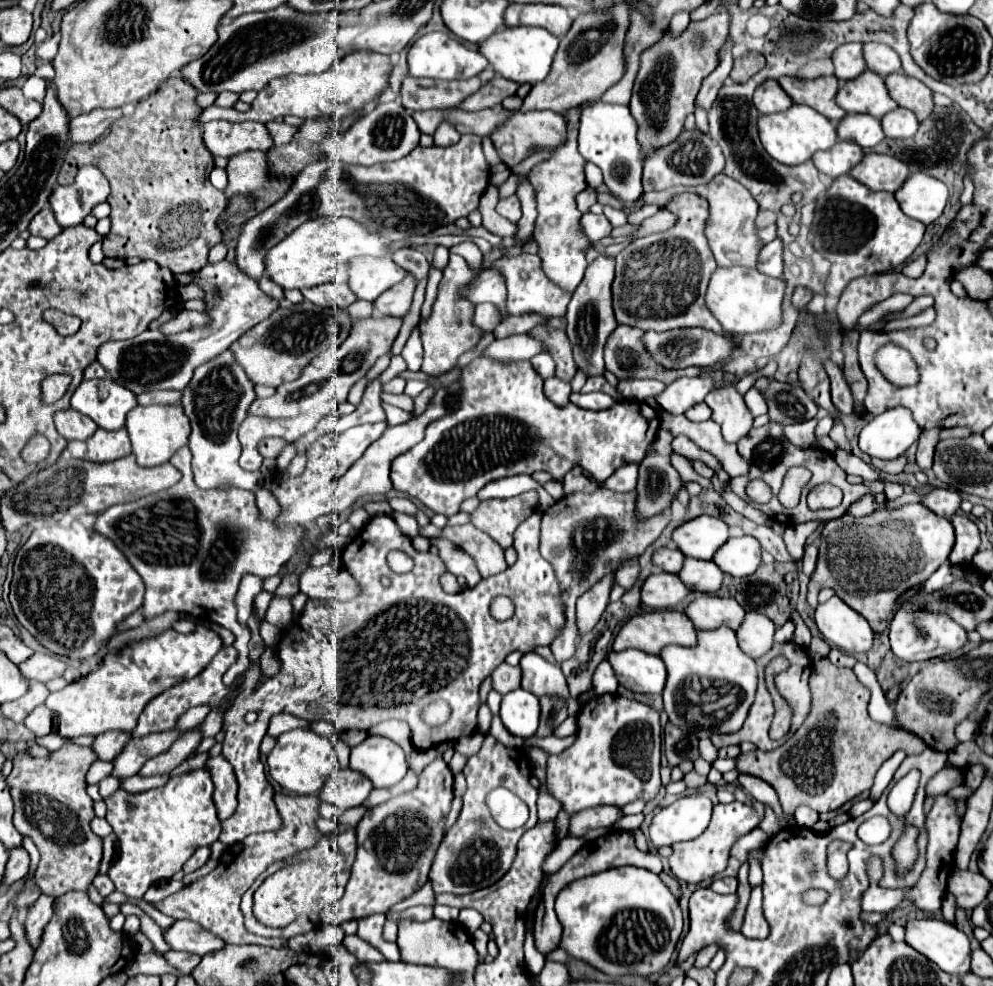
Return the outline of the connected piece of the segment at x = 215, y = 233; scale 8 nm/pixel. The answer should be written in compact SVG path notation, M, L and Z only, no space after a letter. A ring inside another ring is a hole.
M181 77L167 79L151 97L141 99L135 105L133 115L121 117L111 125L109 135L97 143L75 143L71 145L65 163L59 173L61 185L71 185L75 181L81 163L91 163L107 177L111 185L109 205L111 205L111 233L103 241L105 257L127 259L153 259L161 267L169 267L173 273L199 271L207 265L207 253L213 245L221 241L221 231L217 229L217 217L227 207L227 197L223 191L209 183L209 173L213 169L213 159L201 139L201 127L195 123L201 109L195 105L197 89L191 89ZM161 237L177 237L177 249L163 245Z

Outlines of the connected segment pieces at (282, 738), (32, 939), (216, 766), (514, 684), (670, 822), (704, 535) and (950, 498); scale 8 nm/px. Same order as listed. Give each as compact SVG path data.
M293 729L277 737L275 749L267 757L271 777L289 793L297 795L313 795L319 793L327 781L327 777L339 767L337 751L333 749L331 741L307 731L307 729Z
M41 893L41 897L27 909L27 919L25 919L25 929L27 929L27 939L33 947L39 945L39 937L43 933L43 927L49 923L53 917L53 897Z
M211 757L207 761L207 771L211 773L215 791L213 801L217 805L217 815L221 821L231 817L237 809L237 781L231 765L223 757Z
M501 663L493 673L491 673L491 679L493 679L493 689L501 695L513 691L519 687L521 683L521 671L519 667L513 667L507 665L507 663Z
M691 795L663 807L649 825L649 839L653 847L657 849L695 839L707 829L711 821L711 809L711 799L705 795L693 795L693 811L697 811L697 815L691 811Z
M701 515L677 527L673 531L673 541L685 557L693 559L713 559L723 541L729 539L729 525L717 517Z
M935 489L927 495L923 495L921 503L927 505L937 515L951 517L961 505L961 495L957 491L951 491L951 489Z

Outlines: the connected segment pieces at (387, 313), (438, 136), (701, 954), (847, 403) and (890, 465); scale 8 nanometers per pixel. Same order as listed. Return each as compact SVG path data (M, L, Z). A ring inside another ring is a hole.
M409 275L407 279L409 281L401 281L399 285L395 285L395 289L387 289L387 293L373 301L373 307L379 311L381 317L405 317L417 285L413 275Z
M443 121L437 131L435 131L435 143L439 147L447 147L447 145L455 145L459 141L459 135L455 135L455 127L449 121Z
M707 945L707 949L701 949L697 953L697 959L695 959L695 967L707 967L709 961L715 957L717 951L717 945Z
M831 359L825 361L825 371L831 379L831 397L833 397L833 405L839 409L841 415L851 415L853 413L853 397L851 397L851 389L843 377L843 371L837 363L833 363Z
M903 455L903 457L897 457L897 459L893 459L893 461L871 459L871 463L873 463L875 469L879 469L879 471L883 471L883 473L901 473L901 471L905 469L905 465L907 465L907 457Z

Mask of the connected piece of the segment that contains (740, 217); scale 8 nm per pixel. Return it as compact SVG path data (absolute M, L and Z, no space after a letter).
M719 173L711 183L691 187L689 193L697 193L699 197L705 197L711 207L711 227L707 229L709 247L715 255L715 261L719 267L749 267L757 269L757 257L761 251L761 239L755 229L755 217L759 205L753 201L751 193L737 183L735 179L727 177L725 173Z

